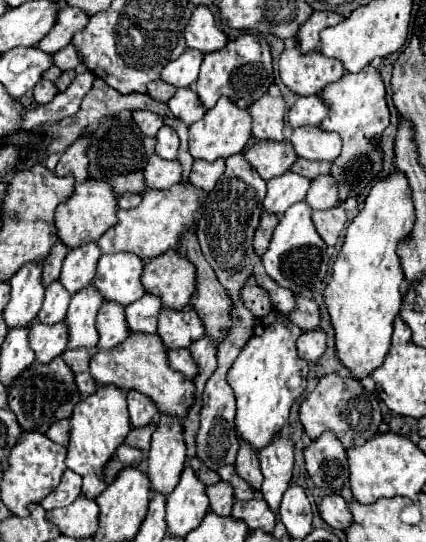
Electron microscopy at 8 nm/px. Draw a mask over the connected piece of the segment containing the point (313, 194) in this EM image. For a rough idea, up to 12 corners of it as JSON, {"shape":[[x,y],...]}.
{"shape":[[314,178],[306,202],[314,210],[340,204],[336,180]]}

